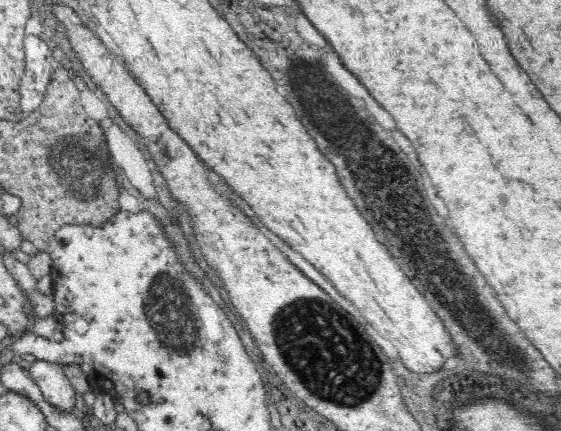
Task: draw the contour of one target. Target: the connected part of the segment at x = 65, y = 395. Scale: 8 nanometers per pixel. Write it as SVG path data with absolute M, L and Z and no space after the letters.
M37 360L31 364L29 372L39 385L45 401L63 411L73 410L76 391L71 386L70 380L63 374L61 365Z

